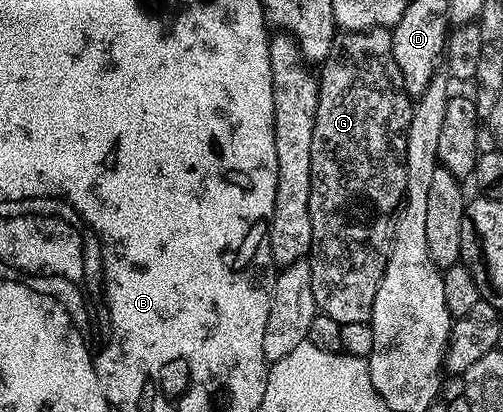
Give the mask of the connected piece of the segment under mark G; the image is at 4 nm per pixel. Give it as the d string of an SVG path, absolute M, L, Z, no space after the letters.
M376 27L370 31L341 31L333 36L331 53L327 53L324 63L319 67L319 82L317 96L319 105L315 113L315 133L311 137L311 249L308 253L309 268L311 269L311 293L315 293L317 310L322 316L334 319L337 325L359 321L367 323L372 320L375 293L381 284L385 266L389 260L389 249L393 246L393 229L395 216L405 198L405 146L407 145L407 129L411 121L414 100L405 91L403 73L399 73L399 65L395 65L395 53L391 49L393 32L387 27Z

